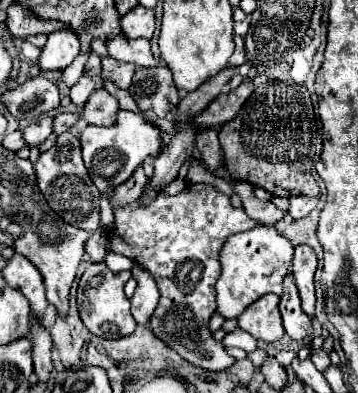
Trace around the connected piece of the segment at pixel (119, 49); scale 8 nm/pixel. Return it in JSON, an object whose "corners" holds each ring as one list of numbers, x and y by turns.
{"corners":[[117,34,115,38,107,38,107,52,119,62,131,62,135,66,159,66,151,54,151,46,147,38,129,40,125,34]]}

